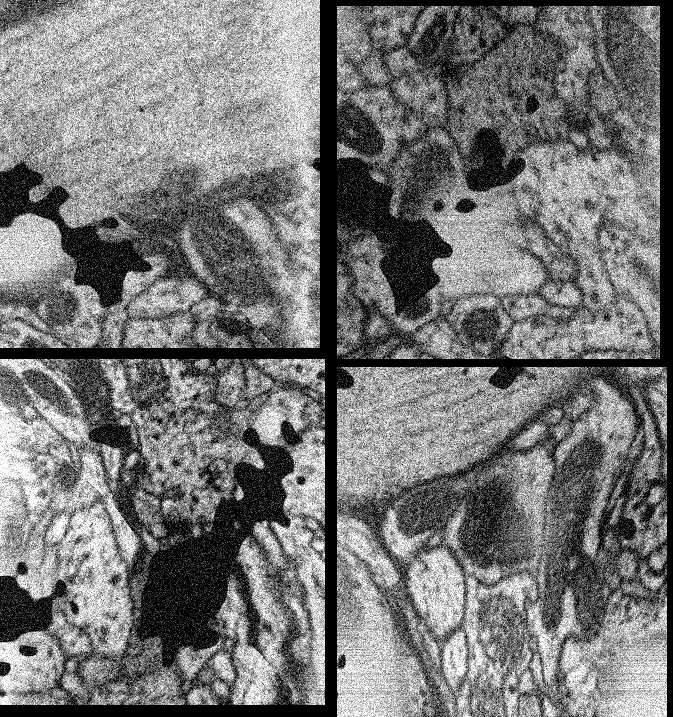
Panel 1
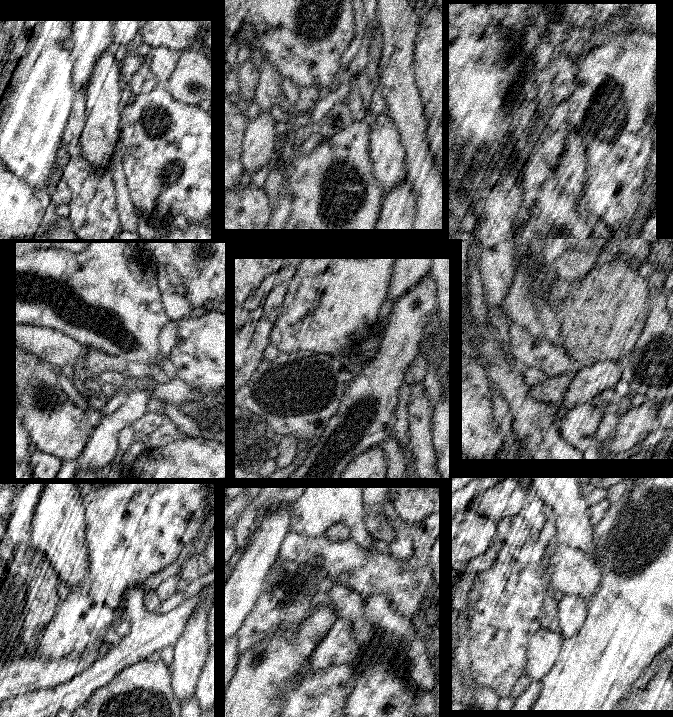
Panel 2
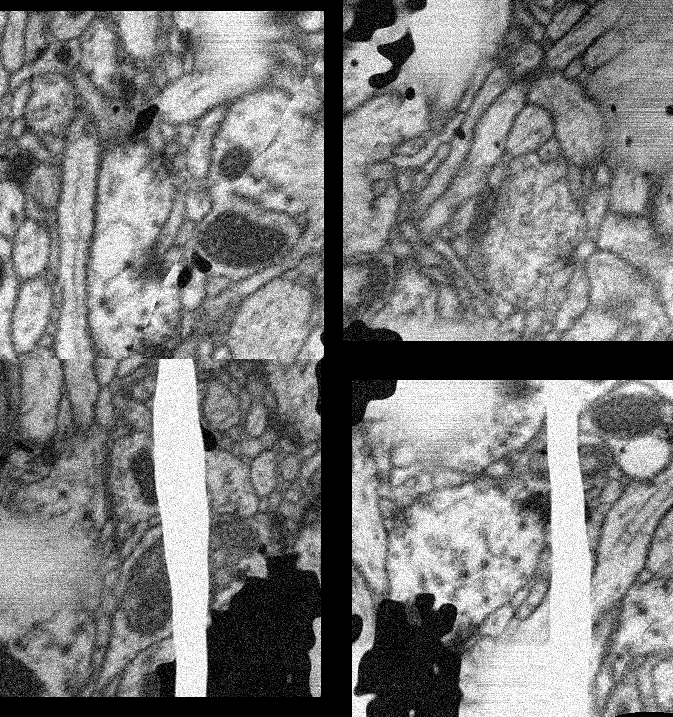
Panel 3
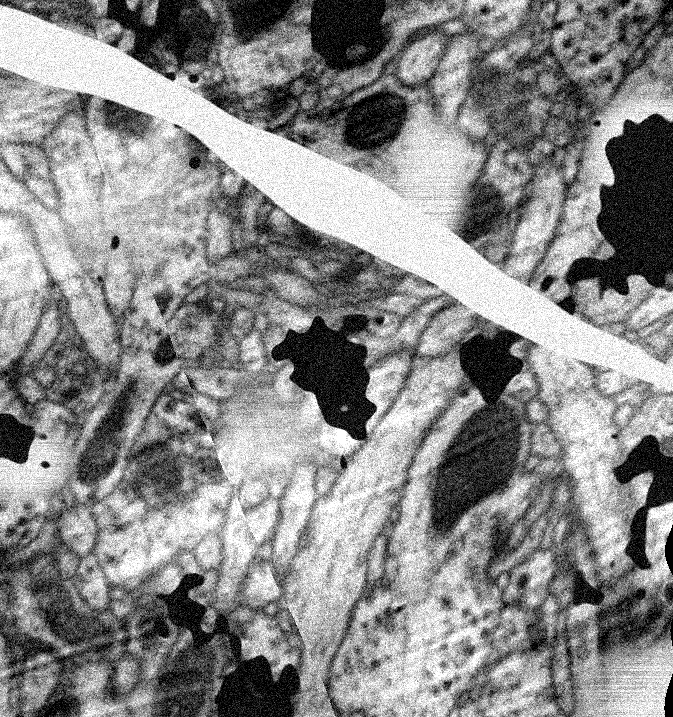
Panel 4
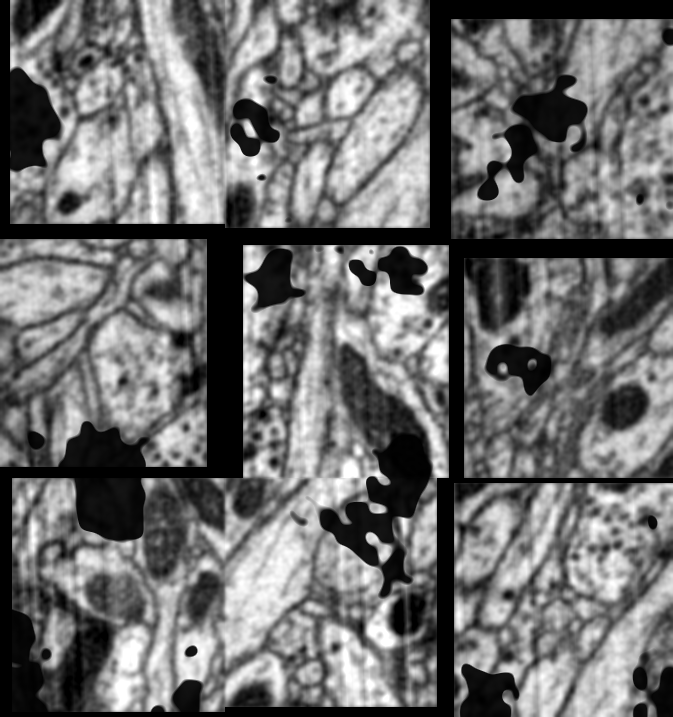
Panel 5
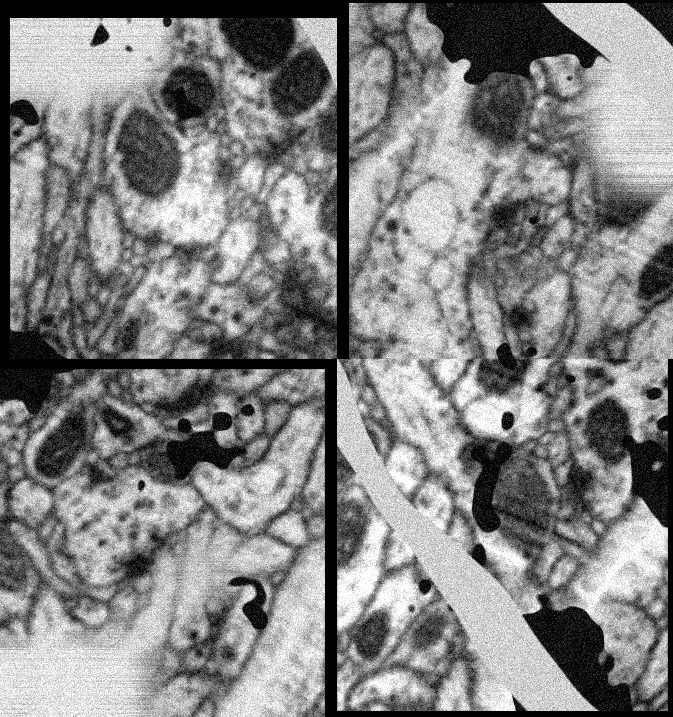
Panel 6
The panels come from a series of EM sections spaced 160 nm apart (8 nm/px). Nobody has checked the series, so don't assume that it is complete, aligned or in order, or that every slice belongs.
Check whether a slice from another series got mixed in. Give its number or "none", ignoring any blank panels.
1

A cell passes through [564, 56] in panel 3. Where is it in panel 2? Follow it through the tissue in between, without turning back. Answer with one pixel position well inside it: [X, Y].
[592, 380]

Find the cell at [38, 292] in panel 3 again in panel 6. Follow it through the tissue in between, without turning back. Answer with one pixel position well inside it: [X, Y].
[433, 504]

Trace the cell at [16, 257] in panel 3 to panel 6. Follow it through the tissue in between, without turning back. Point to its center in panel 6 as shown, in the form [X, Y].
[405, 469]

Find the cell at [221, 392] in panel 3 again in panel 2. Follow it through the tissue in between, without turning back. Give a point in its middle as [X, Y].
[193, 80]

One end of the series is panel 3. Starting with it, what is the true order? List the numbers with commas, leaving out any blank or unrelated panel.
3, 2, 6, 4, 5

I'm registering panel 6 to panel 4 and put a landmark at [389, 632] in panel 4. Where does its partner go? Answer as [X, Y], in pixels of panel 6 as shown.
[403, 266]

